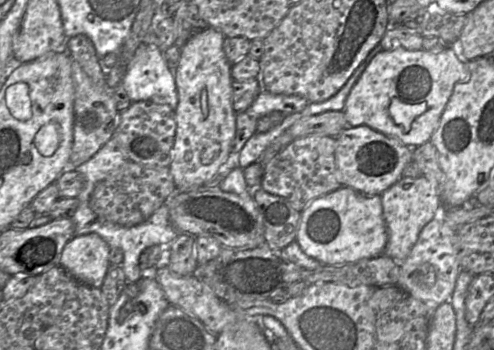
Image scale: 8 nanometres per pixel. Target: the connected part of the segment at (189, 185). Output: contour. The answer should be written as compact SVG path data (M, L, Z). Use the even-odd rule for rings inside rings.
M206 26L195 32L180 48L180 59L174 72L178 93L175 109L176 135L168 166L178 192L196 190L210 182L231 152L236 134L237 113L232 105L232 64L223 49L224 38L220 31Z

